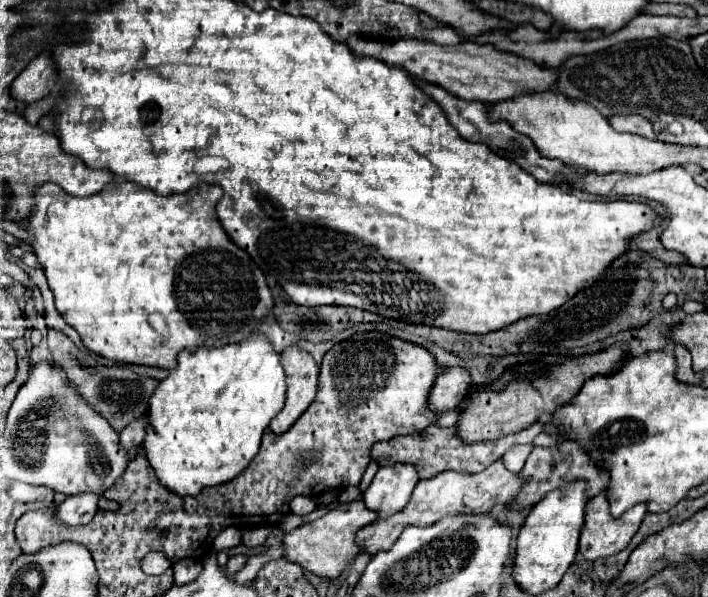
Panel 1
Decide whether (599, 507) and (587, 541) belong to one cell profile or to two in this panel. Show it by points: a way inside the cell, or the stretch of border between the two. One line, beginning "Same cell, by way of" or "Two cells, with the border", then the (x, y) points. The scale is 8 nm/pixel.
Same cell, by way of (591, 511)

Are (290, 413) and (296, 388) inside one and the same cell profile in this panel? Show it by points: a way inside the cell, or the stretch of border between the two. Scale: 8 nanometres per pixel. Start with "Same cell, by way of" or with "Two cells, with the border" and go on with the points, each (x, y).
Same cell, by way of (293, 400)

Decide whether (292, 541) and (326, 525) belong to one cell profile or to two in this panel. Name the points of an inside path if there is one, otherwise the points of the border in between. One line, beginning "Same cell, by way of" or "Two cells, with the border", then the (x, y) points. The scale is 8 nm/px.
Same cell, by way of (311, 538)

